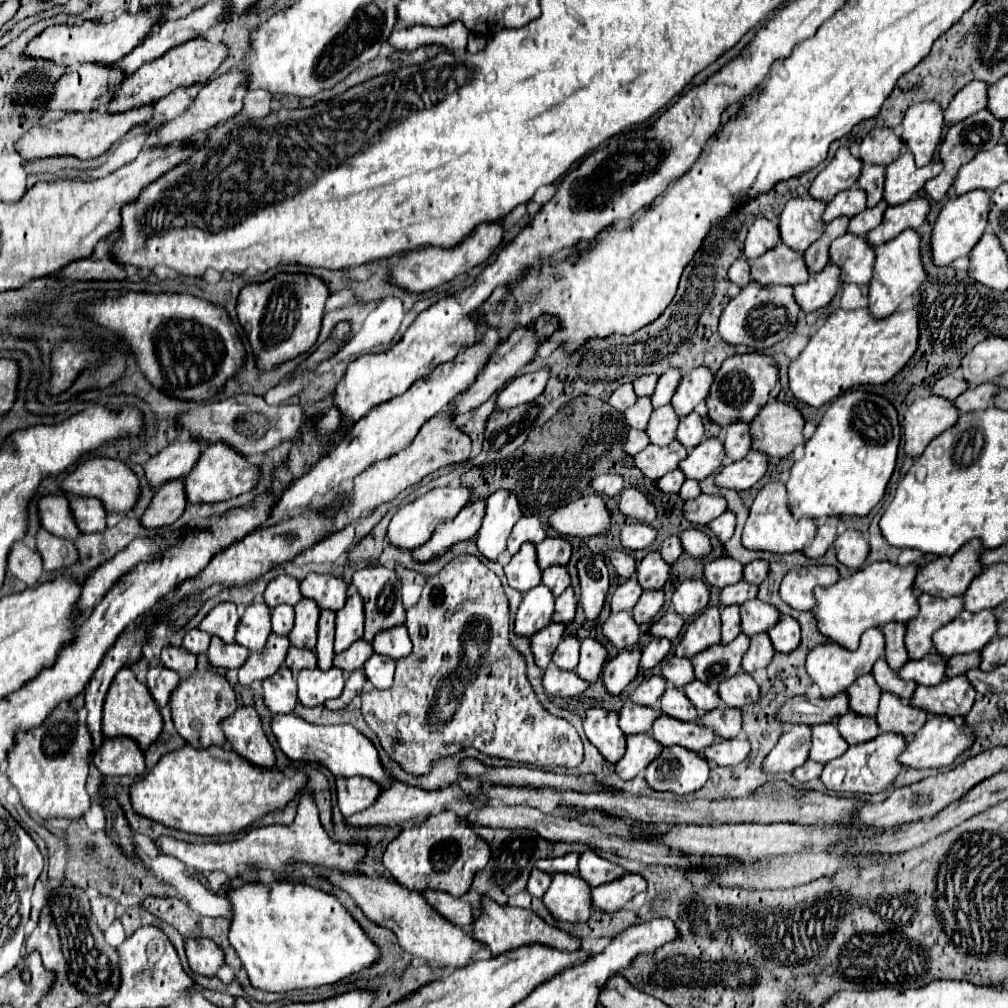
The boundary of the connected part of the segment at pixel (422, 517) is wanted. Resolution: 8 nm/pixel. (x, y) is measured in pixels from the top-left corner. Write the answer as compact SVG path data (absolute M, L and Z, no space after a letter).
M443 486L443 488L429 490L427 494L419 496L411 504L397 510L397 514L393 516L393 520L389 524L389 530L387 530L389 542L395 544L395 546L401 546L401 548L417 548L421 544L425 544L433 536L433 530L441 522L451 522L453 516L459 514L461 506L465 506L469 502L471 494L473 494L473 490L469 490L467 486L457 486L457 488Z

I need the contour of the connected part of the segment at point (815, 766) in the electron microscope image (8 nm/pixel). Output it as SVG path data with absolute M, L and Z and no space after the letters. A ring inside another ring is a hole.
M809 758L805 764L801 764L799 768L795 768L793 774L795 774L795 778L797 778L799 782L809 782L809 780L817 778L817 776L823 772L823 768L825 768L825 764L815 762L815 760Z

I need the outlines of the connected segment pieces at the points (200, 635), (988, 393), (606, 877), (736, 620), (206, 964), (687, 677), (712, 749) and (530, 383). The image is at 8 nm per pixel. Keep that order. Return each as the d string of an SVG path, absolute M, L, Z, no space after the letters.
M191 628L183 636L183 646L193 654L201 654L201 652L205 652L209 648L209 638L211 636L207 632L203 632L199 628Z
M987 382L981 386L969 386L957 400L955 406L961 412L973 412L973 410L985 410L993 404L997 396L997 384L995 382Z
M593 850L583 852L579 858L579 876L585 878L585 882L589 882L589 886L593 886L593 888L613 882L613 880L621 878L623 874L625 874L625 870L619 864L613 864L613 862L601 858Z
M723 606L721 608L721 622L723 622L723 632L721 632L721 642L731 642L737 638L741 632L741 616L739 616L739 606Z
M187 938L185 950L187 950L189 966L197 974L215 976L217 970L225 964L223 950L217 944L213 944L209 938L197 938L197 940Z
M671 656L663 668L661 668L661 674L677 688L683 688L685 684L689 684L693 678L695 678L695 670L693 670L693 664L689 658L683 658L683 656Z
M745 738L721 740L703 750L705 758L709 758L709 762L713 760L719 766L735 766L735 764L743 762L749 752L751 752L751 744Z
M543 366L537 372L523 374L523 376L511 380L497 396L497 410L513 408L513 406L535 400L545 390L547 380L549 380L549 366Z

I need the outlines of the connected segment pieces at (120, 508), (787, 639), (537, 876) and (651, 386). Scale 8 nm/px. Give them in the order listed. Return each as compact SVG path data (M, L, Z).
M89 458L81 462L63 482L63 490L73 494L73 496L93 496L103 502L109 514L129 514L141 494L139 488L139 478L137 474L121 460L111 460L111 458Z
M781 616L781 622L767 632L777 652L791 652L799 646L801 640L801 626L791 616Z
M533 868L531 876L529 876L529 882L527 882L527 892L541 898L547 892L549 884L551 884L551 876L547 872L541 872L541 870Z
M645 374L645 376L637 378L637 380L633 382L637 396L651 396L651 394L653 394L653 390L655 390L657 380L659 380L659 376L657 376L657 374Z

